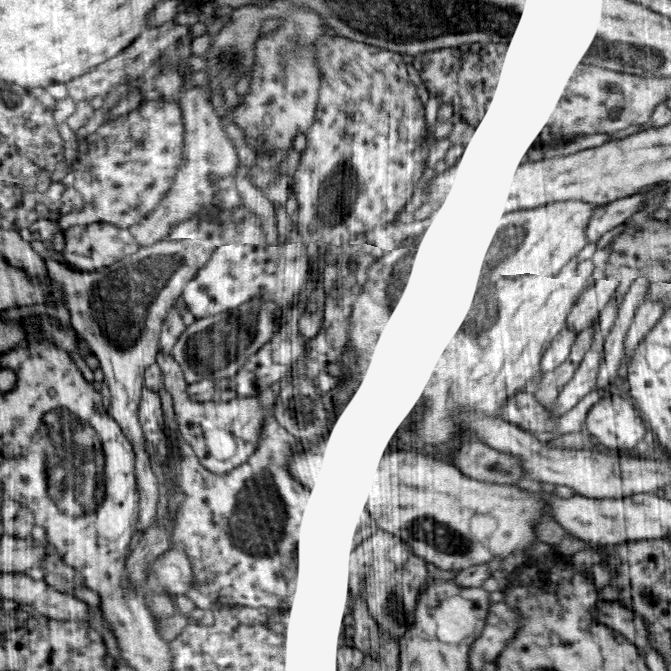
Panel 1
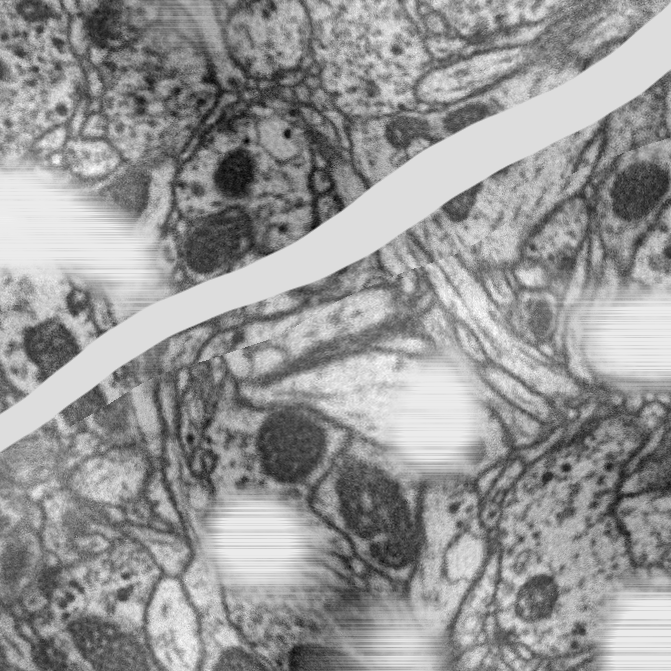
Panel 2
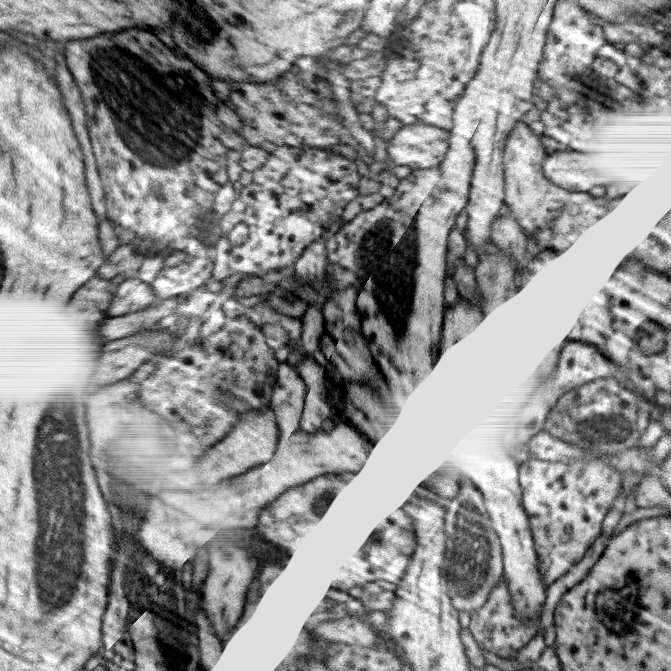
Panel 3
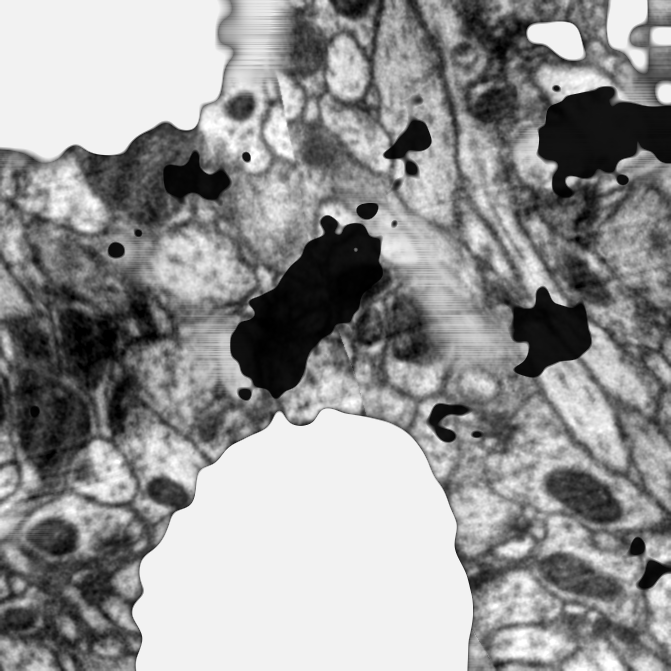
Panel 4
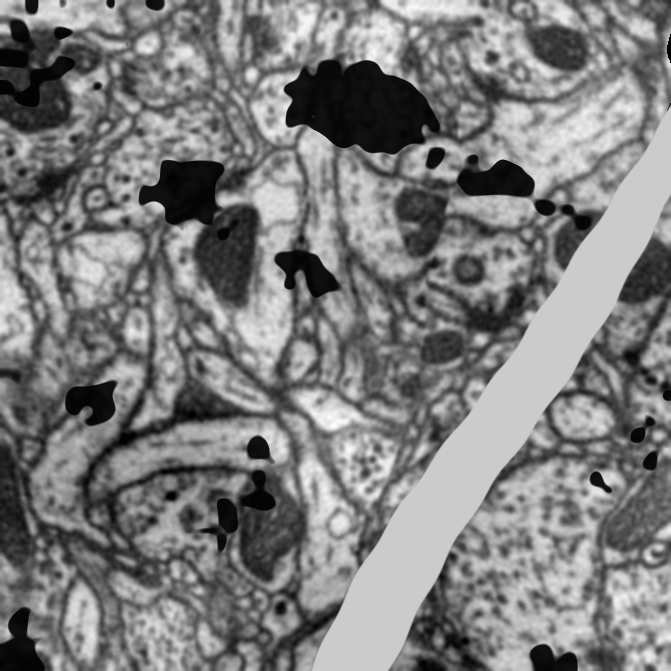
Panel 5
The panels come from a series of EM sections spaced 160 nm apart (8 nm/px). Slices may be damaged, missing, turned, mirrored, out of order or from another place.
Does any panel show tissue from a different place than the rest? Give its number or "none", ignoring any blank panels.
4

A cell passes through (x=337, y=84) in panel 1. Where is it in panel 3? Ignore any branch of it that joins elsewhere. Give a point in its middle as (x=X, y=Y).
(x=573, y=124)

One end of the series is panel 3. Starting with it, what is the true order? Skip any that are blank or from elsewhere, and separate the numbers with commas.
3, 5, 2, 1

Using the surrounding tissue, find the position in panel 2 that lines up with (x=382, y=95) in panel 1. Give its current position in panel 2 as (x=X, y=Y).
(x=372, y=17)

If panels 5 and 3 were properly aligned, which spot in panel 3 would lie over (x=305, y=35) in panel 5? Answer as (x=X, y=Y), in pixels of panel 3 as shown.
(x=460, y=81)

